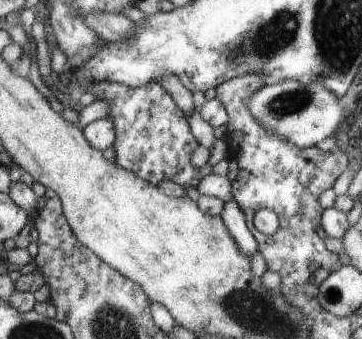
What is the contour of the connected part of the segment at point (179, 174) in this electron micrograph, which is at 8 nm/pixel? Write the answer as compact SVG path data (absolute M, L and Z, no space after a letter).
M156 81L144 87L128 87L122 83L100 83L90 89L95 101L108 101L112 105L110 115L116 127L116 141L113 145L116 165L128 169L152 183L158 185L166 179L180 185L183 189L196 189L202 179L199 168L192 163L192 153L200 146L192 135L192 127L184 117L181 106L174 101L162 85Z

